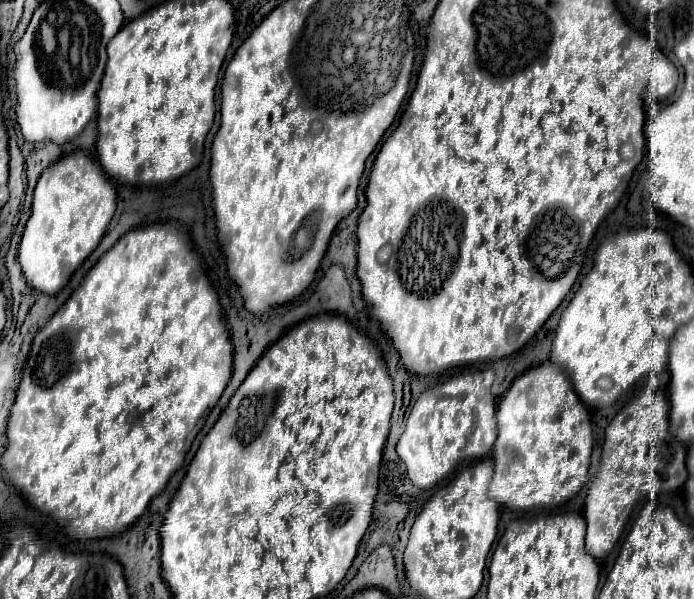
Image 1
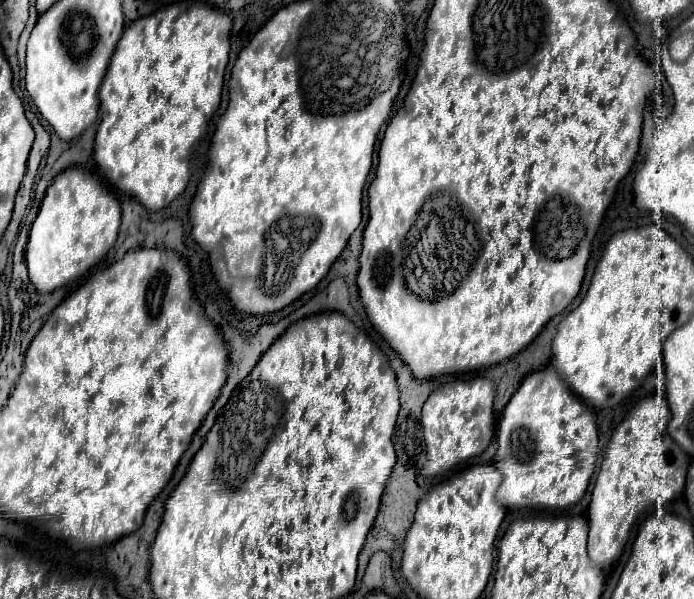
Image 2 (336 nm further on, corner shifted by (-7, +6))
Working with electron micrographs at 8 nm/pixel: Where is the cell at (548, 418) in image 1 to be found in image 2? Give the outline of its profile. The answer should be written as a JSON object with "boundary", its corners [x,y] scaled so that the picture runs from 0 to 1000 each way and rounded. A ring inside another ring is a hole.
{"boundary":[[[782,614],[762,624],[748,651],[739,658],[728,678],[719,721],[716,721],[716,761],[713,778],[725,791],[725,805],[716,818],[716,835],[728,848],[756,848],[756,845],[823,845],[831,841],[857,788],[860,768],[860,708],[854,688],[814,644],[808,628],[797,614]]]}

